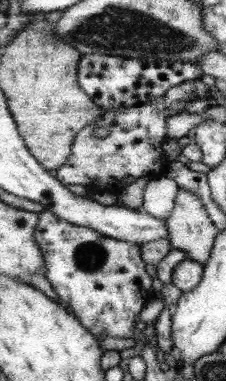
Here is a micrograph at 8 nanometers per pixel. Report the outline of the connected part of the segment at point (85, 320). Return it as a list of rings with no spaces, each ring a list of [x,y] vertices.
[[[44,209],[39,213],[39,225],[35,229],[35,238],[43,250],[47,272],[45,277],[50,281],[57,296],[70,305],[79,322],[103,340],[107,335],[112,337],[132,338],[135,330],[135,319],[138,311],[144,309],[148,299],[152,297],[152,277],[146,271],[141,256],[139,243],[127,240],[112,239],[93,228],[82,227],[60,219],[55,212]]]

